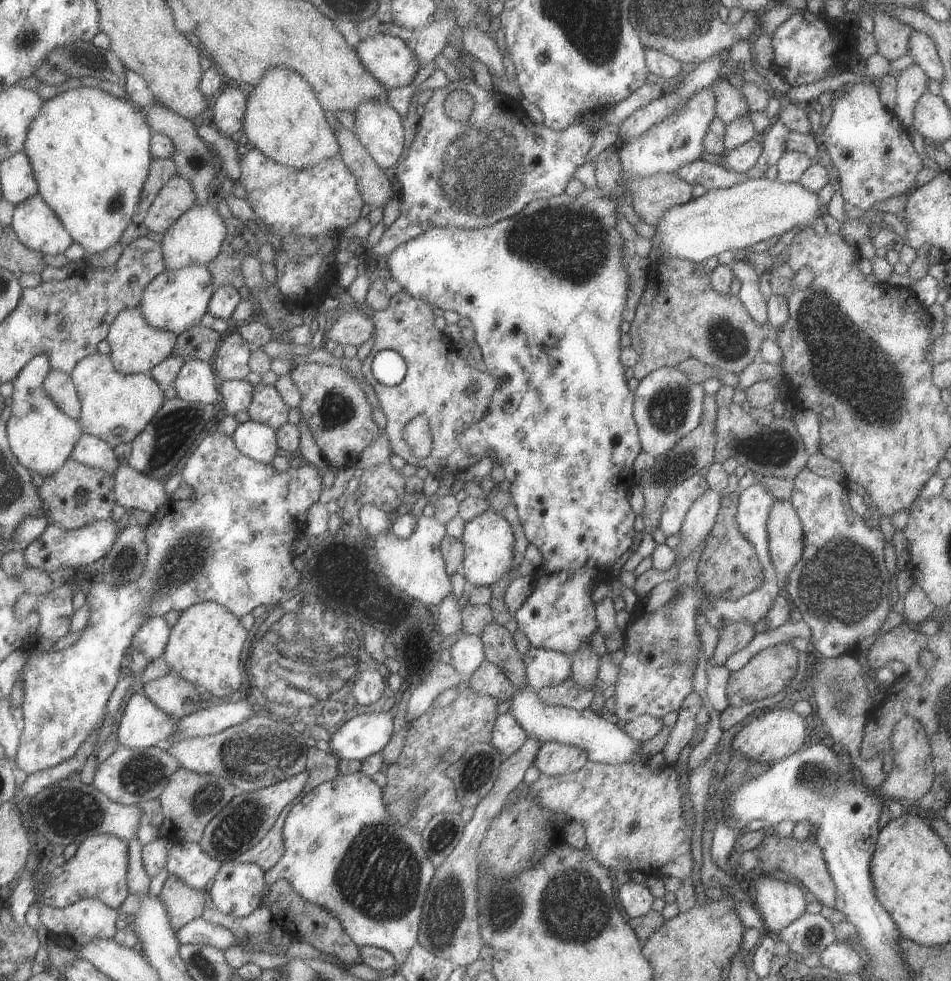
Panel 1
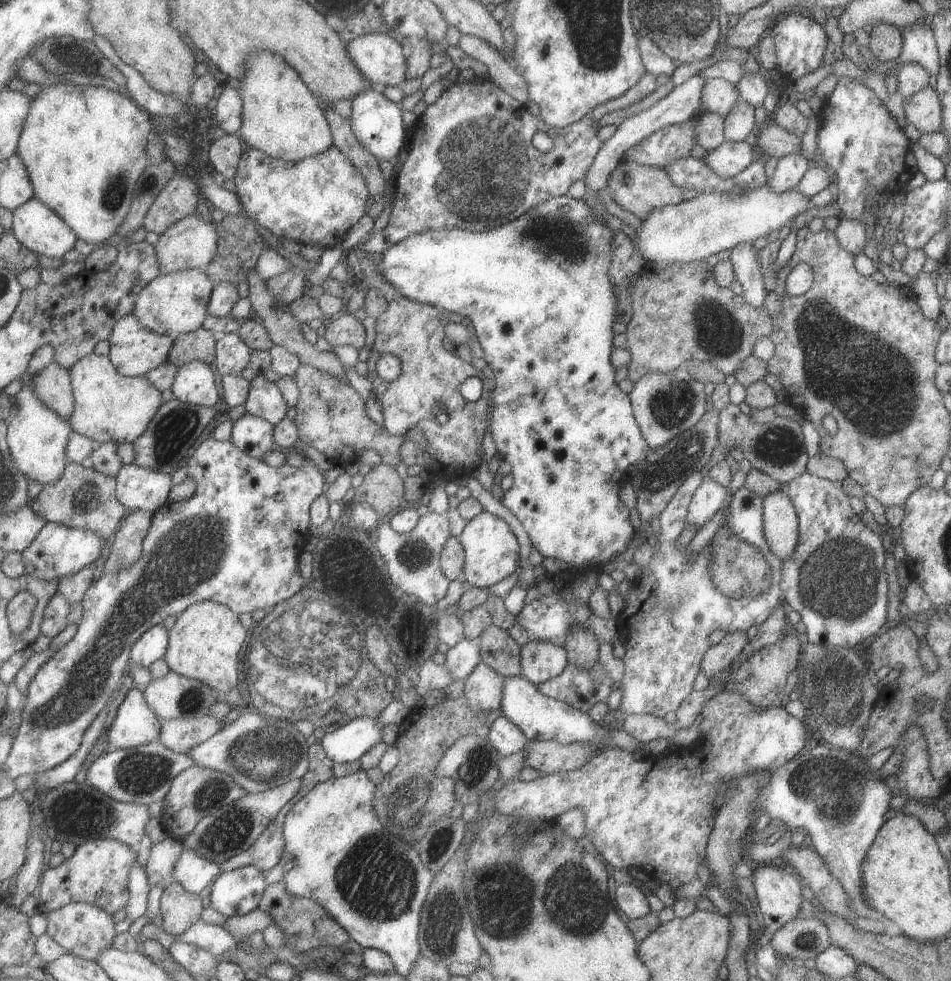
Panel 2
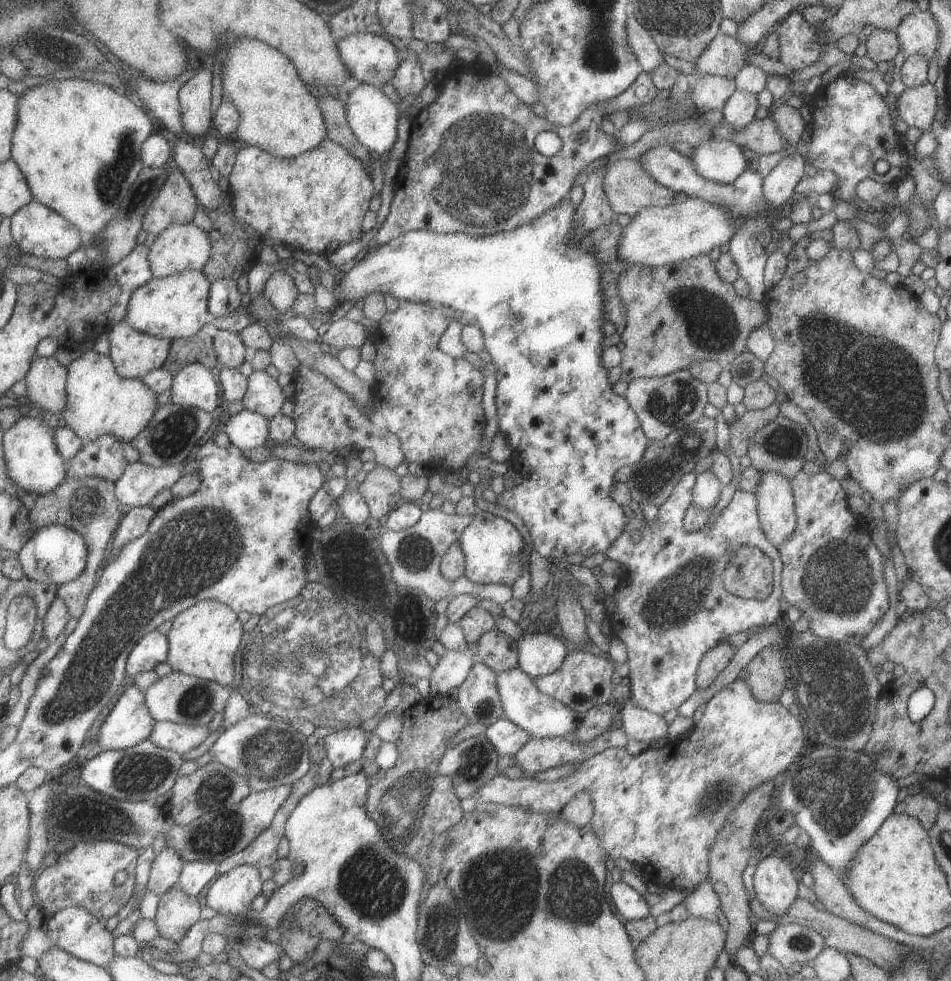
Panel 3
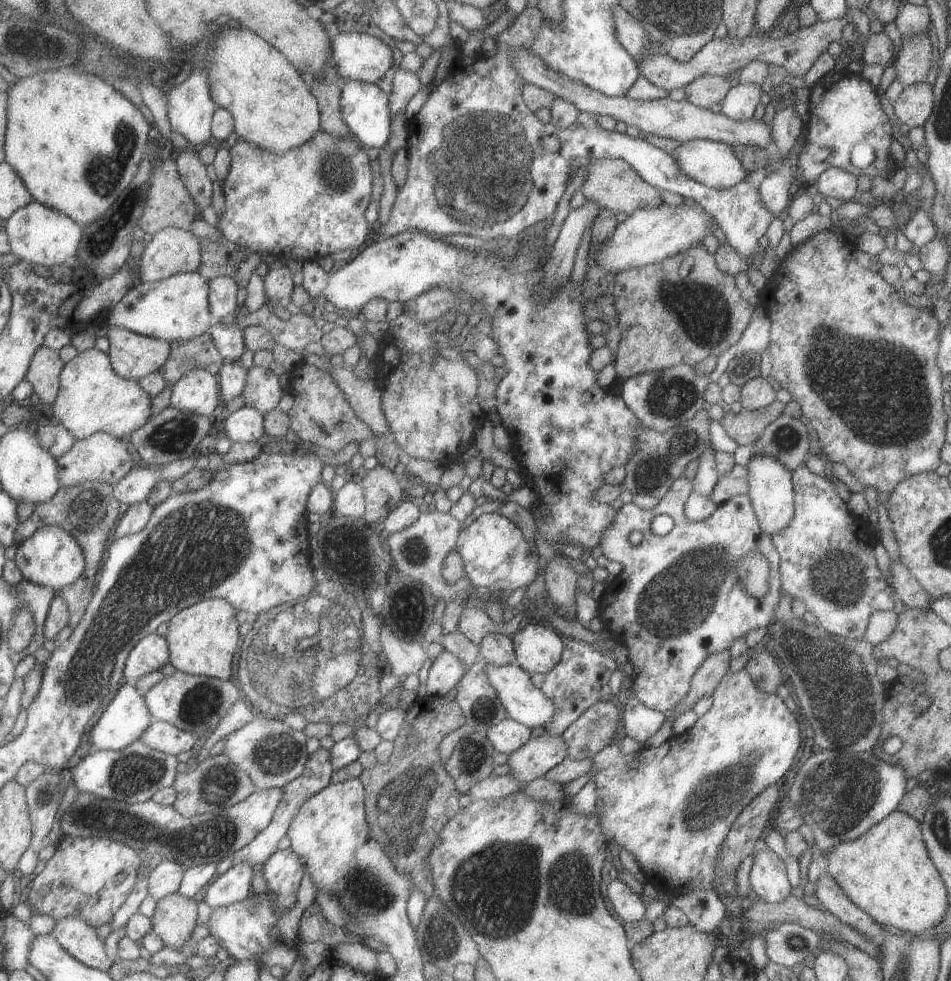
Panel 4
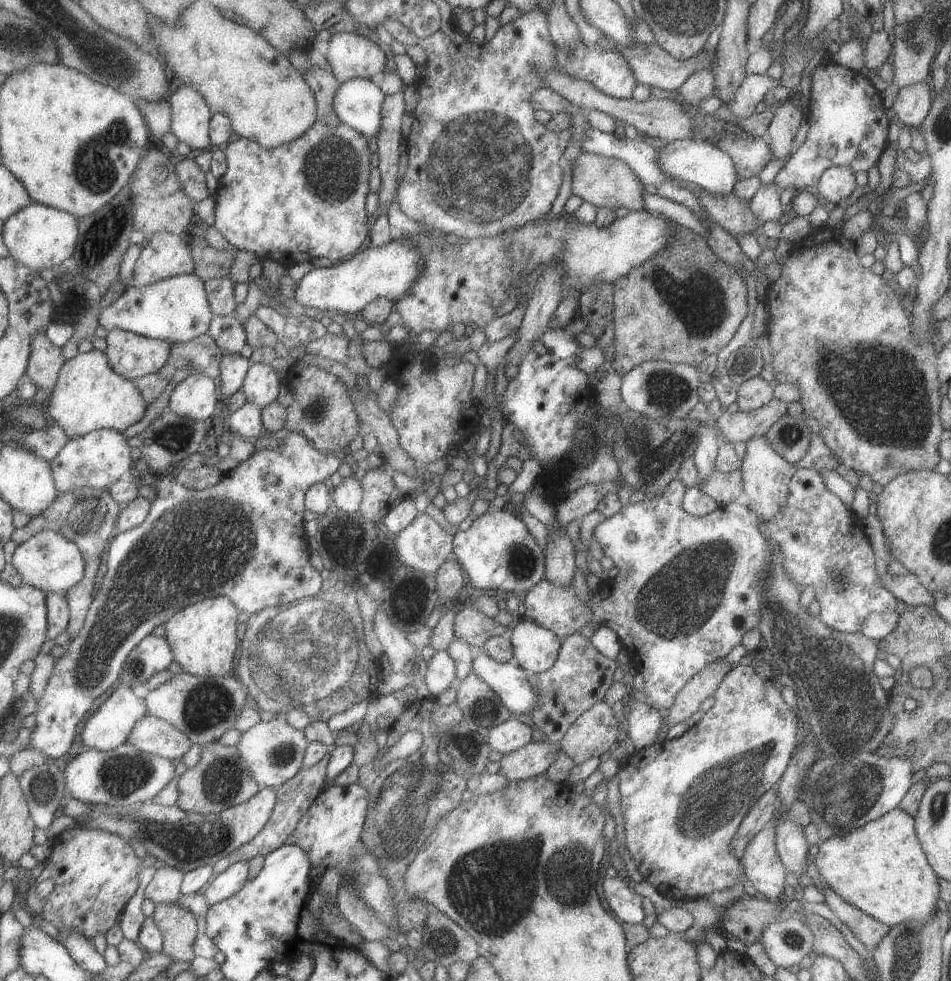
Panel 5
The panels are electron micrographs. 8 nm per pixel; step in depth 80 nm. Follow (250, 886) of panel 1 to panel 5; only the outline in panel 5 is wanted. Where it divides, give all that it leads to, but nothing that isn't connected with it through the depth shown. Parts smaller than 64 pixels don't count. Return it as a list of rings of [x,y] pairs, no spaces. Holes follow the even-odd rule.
[[[239,861],[232,864],[224,873],[218,874],[205,891],[211,905],[237,894],[251,878],[250,862]]]

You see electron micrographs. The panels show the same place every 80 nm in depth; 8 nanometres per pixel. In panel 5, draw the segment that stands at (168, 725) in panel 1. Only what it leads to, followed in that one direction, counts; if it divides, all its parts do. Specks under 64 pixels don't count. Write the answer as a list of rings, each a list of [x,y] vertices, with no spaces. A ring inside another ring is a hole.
[[[125,682],[101,705],[95,714],[92,714],[82,728],[80,734],[85,748],[110,751],[120,747],[128,741],[132,726],[148,712],[148,704],[145,699],[137,697],[132,688]]]

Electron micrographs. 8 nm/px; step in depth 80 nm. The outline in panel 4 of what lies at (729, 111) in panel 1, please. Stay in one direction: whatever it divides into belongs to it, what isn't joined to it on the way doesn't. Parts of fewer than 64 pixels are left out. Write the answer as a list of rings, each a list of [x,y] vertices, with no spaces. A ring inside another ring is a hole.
[[[701,75],[694,78],[683,89],[684,98],[695,106],[707,109],[719,102],[731,88],[727,78],[713,75]]]

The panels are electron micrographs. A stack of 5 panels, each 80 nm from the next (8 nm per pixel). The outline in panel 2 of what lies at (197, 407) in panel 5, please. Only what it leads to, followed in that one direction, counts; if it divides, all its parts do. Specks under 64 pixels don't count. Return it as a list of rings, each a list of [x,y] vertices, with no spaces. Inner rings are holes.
[[[194,360],[182,366],[171,390],[181,402],[209,408],[221,408],[223,399],[217,375],[205,361]]]

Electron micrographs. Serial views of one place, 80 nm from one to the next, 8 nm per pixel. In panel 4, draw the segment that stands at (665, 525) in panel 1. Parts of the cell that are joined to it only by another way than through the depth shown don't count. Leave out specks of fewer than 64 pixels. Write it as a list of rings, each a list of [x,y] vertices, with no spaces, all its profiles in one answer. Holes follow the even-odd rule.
[[[681,476],[668,486],[659,502],[648,511],[632,502],[622,504],[600,536],[601,554],[609,561],[621,564],[622,568],[608,584],[608,591],[600,596],[597,616],[603,622],[603,629],[628,650],[636,699],[660,713],[677,706],[677,701],[686,695],[690,687],[690,678],[710,654],[729,649],[736,638],[741,638],[750,630],[767,627],[780,595],[779,554],[771,537],[757,524],[749,497],[745,494],[729,498],[716,505],[716,509],[703,521],[690,521],[684,515],[684,502],[691,490],[692,482]],[[658,514],[667,514],[674,522],[674,527],[662,537],[649,529],[652,518]],[[632,530],[638,530],[643,535],[639,545],[633,546],[627,539]],[[750,552],[762,554],[769,565],[768,587],[761,598],[747,594],[731,573],[736,562]]]

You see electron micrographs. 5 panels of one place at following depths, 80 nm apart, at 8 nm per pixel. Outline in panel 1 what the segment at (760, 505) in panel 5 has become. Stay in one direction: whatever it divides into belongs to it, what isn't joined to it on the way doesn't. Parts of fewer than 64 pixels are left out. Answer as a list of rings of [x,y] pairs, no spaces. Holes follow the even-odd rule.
[[[773,501],[769,507],[766,529],[768,553],[778,585],[783,590],[786,574],[801,556],[804,539],[799,517],[790,501]]]

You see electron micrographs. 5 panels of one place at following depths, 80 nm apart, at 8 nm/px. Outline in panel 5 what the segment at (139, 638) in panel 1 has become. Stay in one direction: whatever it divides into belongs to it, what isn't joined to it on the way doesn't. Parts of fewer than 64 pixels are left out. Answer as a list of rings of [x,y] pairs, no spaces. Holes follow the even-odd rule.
[[[150,634],[128,656],[122,680],[131,688],[141,686],[157,672],[167,670],[173,662],[176,662],[176,656],[167,636]]]

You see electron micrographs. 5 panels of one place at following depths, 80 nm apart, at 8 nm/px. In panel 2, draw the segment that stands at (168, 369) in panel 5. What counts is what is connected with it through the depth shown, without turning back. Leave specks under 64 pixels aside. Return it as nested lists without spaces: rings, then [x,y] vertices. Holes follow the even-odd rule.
[[[200,328],[195,332],[174,339],[168,362],[181,368],[191,361],[205,361],[213,364],[218,359],[216,344],[219,334]]]

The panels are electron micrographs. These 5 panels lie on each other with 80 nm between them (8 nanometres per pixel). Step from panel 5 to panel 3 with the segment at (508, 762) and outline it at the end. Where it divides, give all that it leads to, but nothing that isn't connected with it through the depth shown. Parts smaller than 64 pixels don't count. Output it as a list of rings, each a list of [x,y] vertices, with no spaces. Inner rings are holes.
[[[622,728],[609,729],[601,733],[596,739],[590,743],[583,741],[582,744],[577,745],[565,737],[545,737],[535,738],[529,737],[527,744],[523,745],[514,755],[512,755],[514,764],[519,766],[522,772],[522,778],[533,777],[537,772],[543,772],[547,768],[553,768],[560,764],[567,762],[580,762],[580,764],[588,759],[590,756],[601,752],[609,747],[623,747],[628,740],[628,736],[624,733]]]

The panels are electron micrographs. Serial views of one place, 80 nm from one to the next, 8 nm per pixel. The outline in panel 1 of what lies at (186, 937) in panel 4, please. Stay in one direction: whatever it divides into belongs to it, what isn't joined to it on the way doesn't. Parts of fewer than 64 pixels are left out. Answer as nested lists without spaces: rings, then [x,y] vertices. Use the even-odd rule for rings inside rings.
[[[170,875],[159,896],[167,907],[172,927],[178,931],[203,916],[205,894],[185,884],[175,875]]]

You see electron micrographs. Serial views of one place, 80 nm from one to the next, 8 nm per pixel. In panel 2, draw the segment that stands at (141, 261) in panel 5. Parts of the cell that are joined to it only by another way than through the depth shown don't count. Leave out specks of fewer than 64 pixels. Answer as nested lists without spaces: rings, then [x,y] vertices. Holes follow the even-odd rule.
[[[199,214],[188,216],[176,222],[167,229],[156,243],[156,253],[159,255],[160,274],[166,275],[184,270],[203,269],[205,270],[213,259],[220,255],[217,234],[217,223],[204,219]]]

